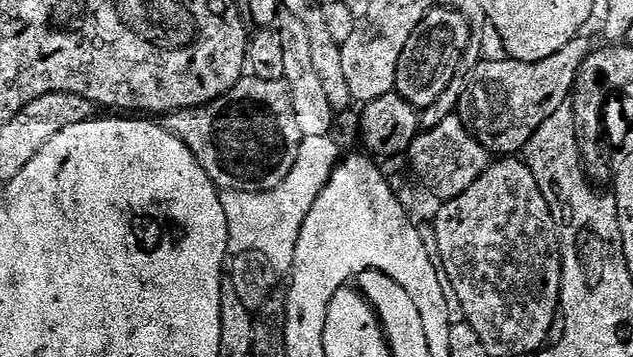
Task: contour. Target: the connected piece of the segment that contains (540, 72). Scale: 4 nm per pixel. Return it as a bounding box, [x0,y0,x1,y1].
[457,37,593,156]

